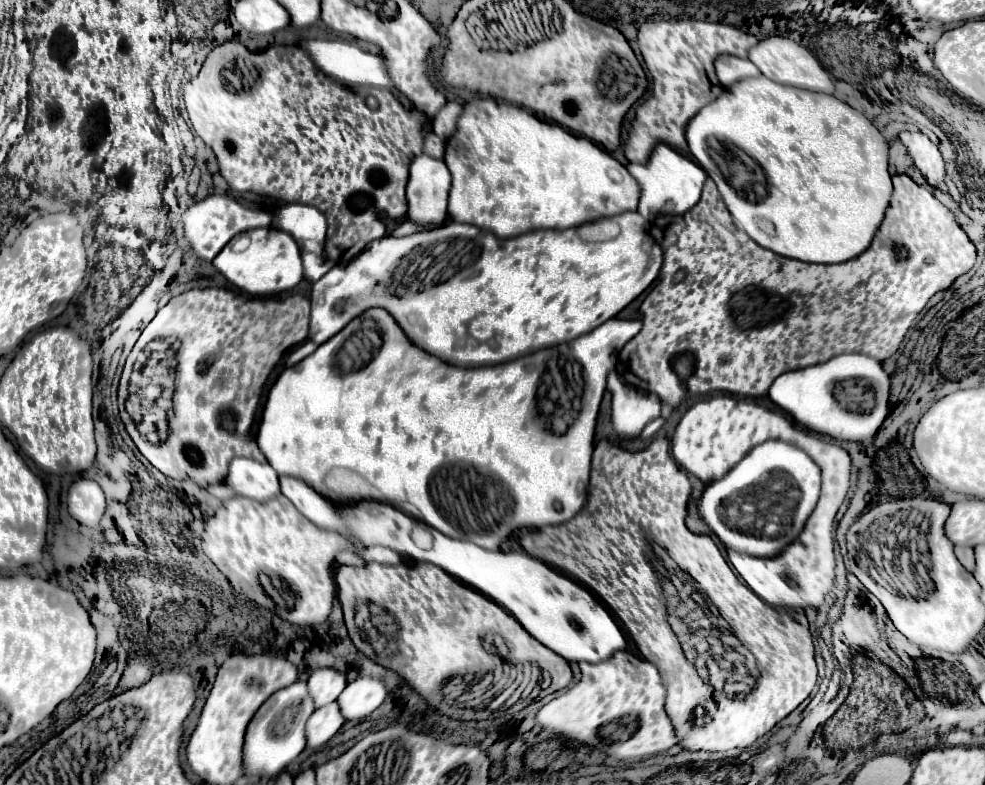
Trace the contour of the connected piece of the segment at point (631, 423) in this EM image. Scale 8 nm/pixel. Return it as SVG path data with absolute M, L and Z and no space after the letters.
M617 371L607 377L607 389L613 395L613 433L619 441L631 441L641 435L647 423L661 417L661 399L655 393L639 391L623 383Z

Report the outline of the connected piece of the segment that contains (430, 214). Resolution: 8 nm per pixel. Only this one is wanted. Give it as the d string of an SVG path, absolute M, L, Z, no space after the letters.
M425 153L417 155L409 167L407 183L407 217L423 223L443 223L447 219L447 193L451 173L441 159Z

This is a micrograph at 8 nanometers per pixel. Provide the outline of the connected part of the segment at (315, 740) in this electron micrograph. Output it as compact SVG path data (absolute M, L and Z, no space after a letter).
M329 703L321 709L315 709L305 723L305 737L307 745L323 745L327 743L339 727L345 723L343 715L339 715L337 703Z

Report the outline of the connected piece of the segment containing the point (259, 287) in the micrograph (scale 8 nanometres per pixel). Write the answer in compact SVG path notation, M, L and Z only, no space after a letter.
M273 227L265 229L251 229L249 231L249 247L245 251L231 251L231 247L223 247L217 259L213 259L213 267L223 273L229 283L235 287L251 293L251 295L275 295L293 289L303 279L303 267L301 267L301 251L295 239Z

